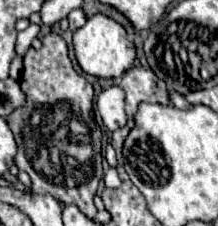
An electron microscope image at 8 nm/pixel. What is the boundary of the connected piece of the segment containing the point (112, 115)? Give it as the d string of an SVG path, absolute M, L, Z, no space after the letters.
M109 86L97 96L97 112L103 118L103 124L113 132L123 128L127 122L125 114L125 92L121 86Z

